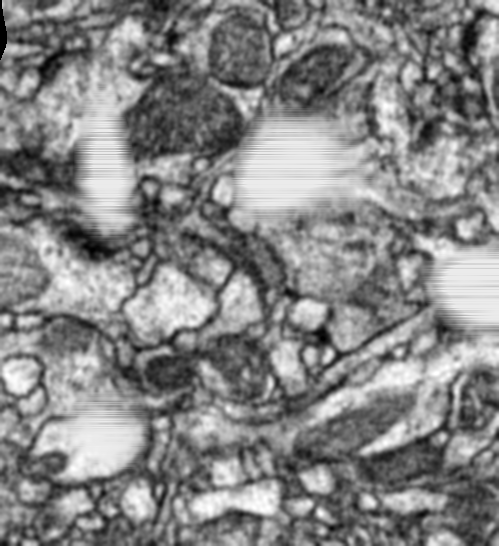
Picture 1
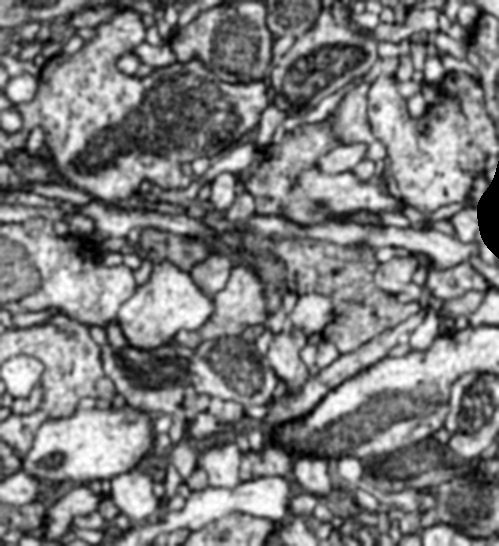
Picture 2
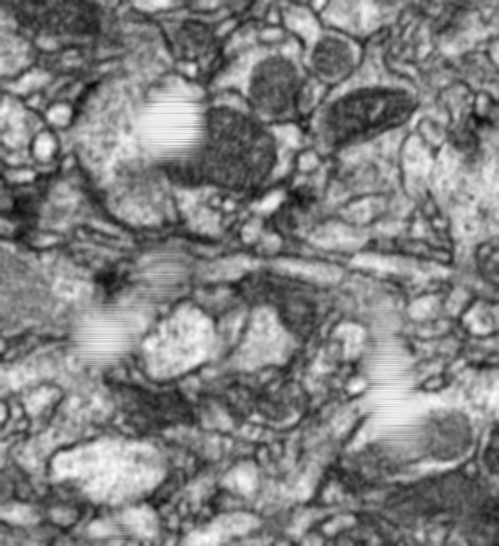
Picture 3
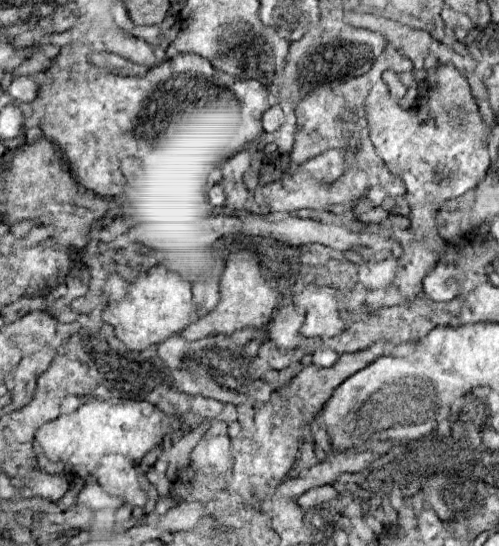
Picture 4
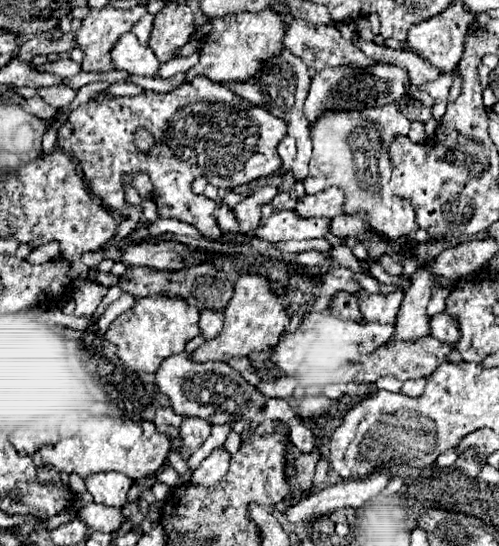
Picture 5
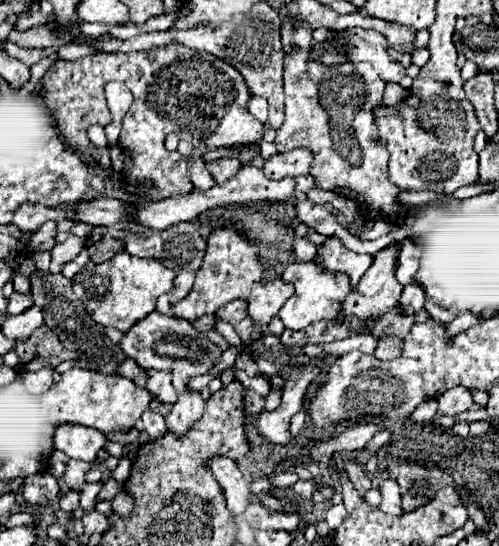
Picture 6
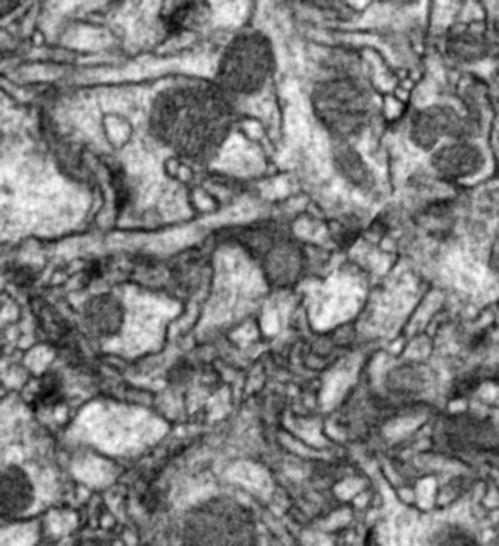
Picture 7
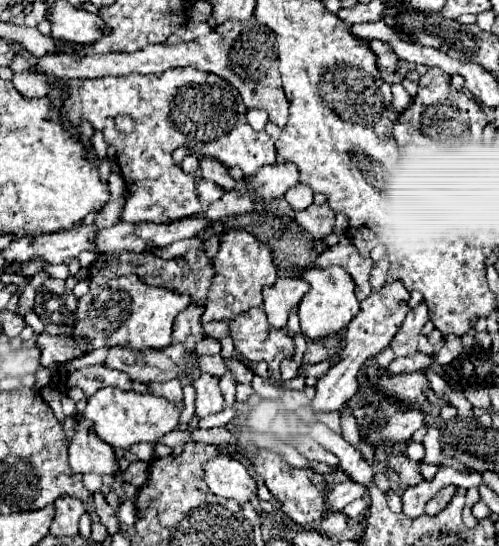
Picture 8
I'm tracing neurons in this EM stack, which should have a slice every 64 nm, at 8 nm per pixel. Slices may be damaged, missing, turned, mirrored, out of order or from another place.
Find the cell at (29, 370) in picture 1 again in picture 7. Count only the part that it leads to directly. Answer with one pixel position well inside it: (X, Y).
(39, 358)

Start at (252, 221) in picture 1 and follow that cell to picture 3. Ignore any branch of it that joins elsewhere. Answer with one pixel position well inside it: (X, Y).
(270, 243)

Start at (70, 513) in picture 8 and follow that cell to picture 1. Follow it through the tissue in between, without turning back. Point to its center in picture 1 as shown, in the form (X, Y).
(94, 522)

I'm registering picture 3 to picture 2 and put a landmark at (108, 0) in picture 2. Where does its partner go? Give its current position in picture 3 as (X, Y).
(150, 32)

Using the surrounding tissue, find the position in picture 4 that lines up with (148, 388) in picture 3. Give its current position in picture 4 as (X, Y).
(129, 355)

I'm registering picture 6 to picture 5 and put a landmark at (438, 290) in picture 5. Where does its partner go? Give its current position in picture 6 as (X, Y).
(413, 249)

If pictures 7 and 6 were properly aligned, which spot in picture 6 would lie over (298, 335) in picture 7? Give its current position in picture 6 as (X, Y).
(269, 330)

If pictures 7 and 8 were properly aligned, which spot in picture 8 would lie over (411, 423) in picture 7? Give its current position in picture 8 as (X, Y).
(403, 431)

